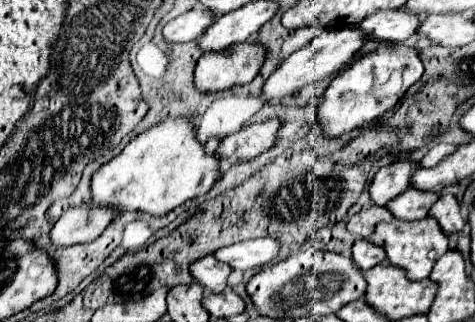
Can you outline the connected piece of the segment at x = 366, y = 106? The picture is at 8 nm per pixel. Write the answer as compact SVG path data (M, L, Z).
M378 45L376 51L360 57L350 67L340 71L328 89L324 91L320 103L316 103L322 133L330 139L350 133L364 123L370 123L376 117L382 117L388 109L392 109L406 89L416 83L424 73L422 61L414 47L404 45Z

